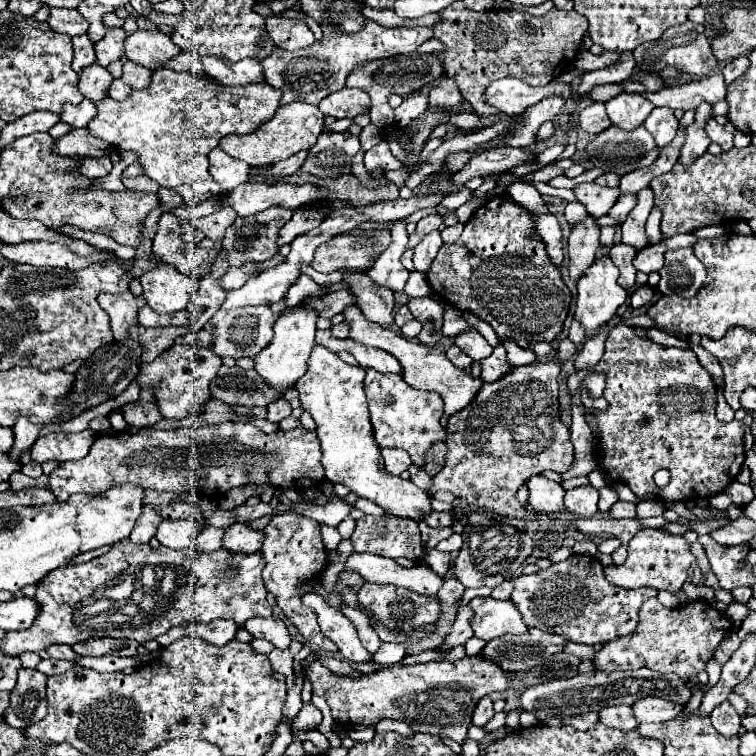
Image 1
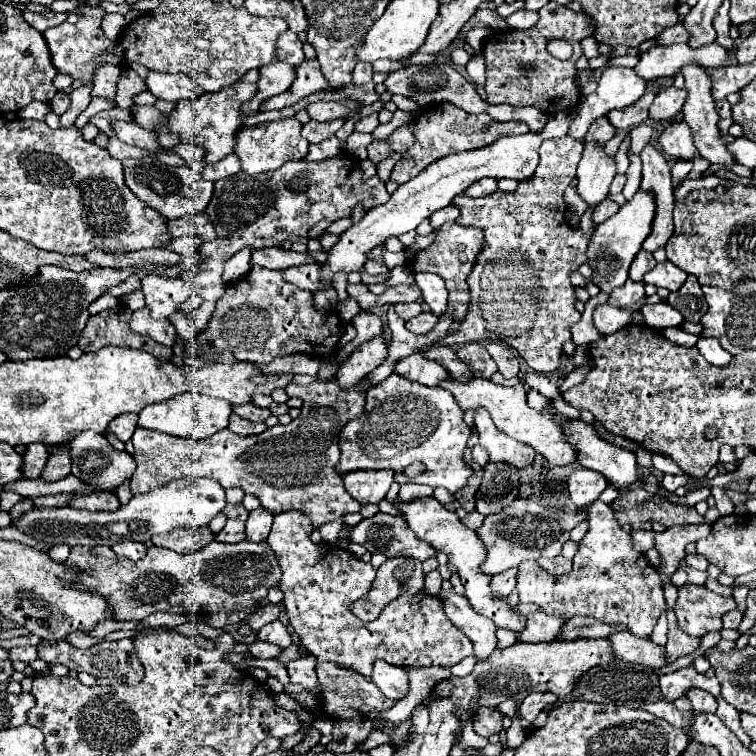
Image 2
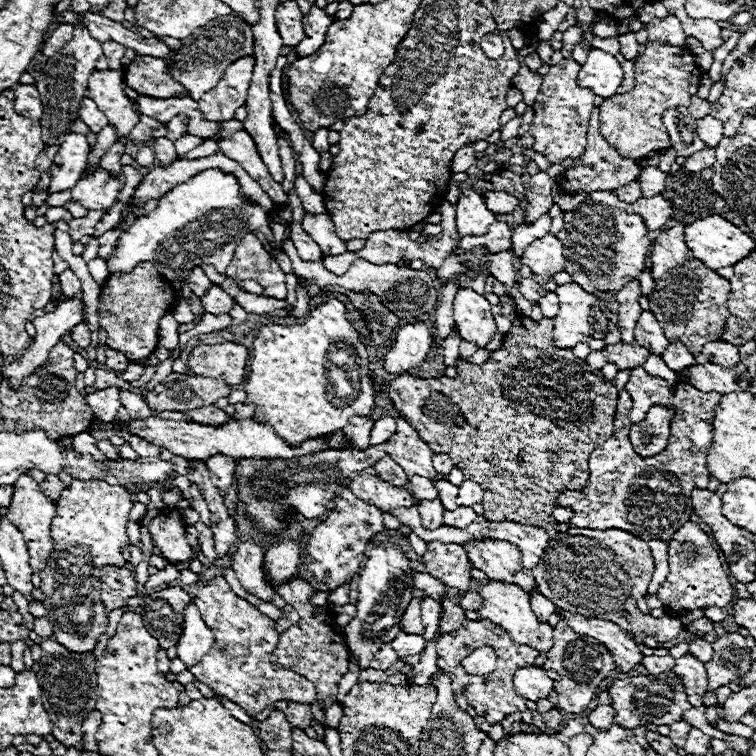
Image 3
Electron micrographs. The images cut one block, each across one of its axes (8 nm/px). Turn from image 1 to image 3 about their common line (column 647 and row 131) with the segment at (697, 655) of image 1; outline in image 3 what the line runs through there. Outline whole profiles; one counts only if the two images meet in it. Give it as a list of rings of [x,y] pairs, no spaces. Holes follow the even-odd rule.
[[[648,42],[644,54],[634,62],[636,82],[630,92],[614,94],[600,104],[600,130],[626,158],[644,158],[648,152],[660,152],[670,148],[670,136],[662,124],[662,112],[666,108],[686,106],[694,118],[710,114],[710,102],[698,98],[700,66],[694,62],[692,52],[684,46],[668,46],[660,42]]]

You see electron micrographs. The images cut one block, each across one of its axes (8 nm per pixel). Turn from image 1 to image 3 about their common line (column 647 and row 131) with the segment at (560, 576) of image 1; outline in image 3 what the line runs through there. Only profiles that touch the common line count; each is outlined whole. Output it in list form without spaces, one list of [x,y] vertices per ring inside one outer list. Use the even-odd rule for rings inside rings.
[[[594,108],[590,116],[590,126],[588,126],[588,144],[586,150],[580,158],[574,160],[574,168],[566,168],[566,172],[558,178],[558,186],[564,194],[578,194],[578,192],[598,192],[598,190],[618,190],[620,186],[626,186],[634,182],[640,176],[642,170],[642,160],[630,160],[622,158],[620,152],[606,142],[606,138],[600,134],[600,110]]]

